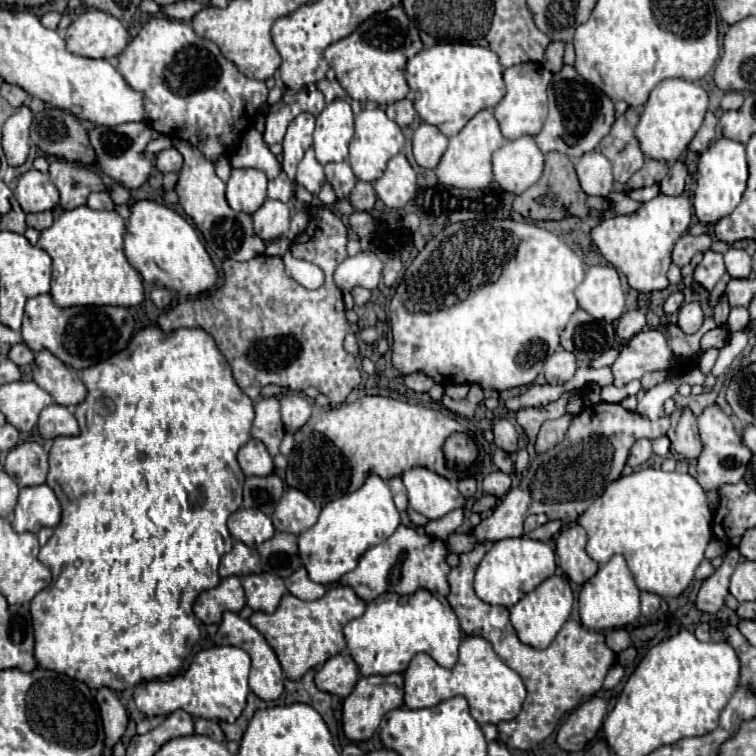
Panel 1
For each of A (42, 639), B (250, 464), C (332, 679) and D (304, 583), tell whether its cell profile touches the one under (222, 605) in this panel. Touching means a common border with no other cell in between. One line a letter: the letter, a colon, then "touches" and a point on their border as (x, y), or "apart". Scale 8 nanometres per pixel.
A: touches (198, 596)
B: apart
C: apart
D: apart

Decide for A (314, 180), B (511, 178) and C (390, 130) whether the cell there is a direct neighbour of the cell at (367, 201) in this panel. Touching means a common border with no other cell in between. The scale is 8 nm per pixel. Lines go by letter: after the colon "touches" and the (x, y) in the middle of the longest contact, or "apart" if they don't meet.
A: apart
B: apart
C: touches (364, 181)

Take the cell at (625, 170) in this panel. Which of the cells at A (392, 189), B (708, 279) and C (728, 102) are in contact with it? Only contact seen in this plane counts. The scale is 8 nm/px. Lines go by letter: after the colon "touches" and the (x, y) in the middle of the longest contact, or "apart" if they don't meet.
A: apart
B: apart
C: apart

